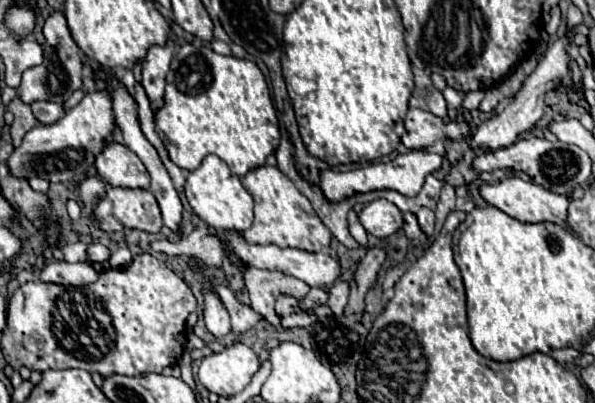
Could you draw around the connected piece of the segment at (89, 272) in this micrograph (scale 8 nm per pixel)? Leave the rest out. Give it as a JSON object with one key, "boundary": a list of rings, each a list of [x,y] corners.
{"boundary":[[[52,261],[48,263],[42,273],[40,281],[44,283],[56,283],[56,285],[90,285],[96,281],[96,271],[94,267],[86,263],[66,263],[66,261]]]}

